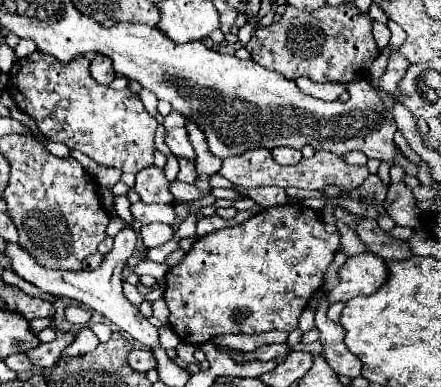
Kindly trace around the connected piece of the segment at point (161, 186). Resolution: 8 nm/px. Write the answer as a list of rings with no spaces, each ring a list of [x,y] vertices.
[[[155,165],[137,173],[137,183],[133,189],[139,193],[143,203],[173,203],[169,181]]]

